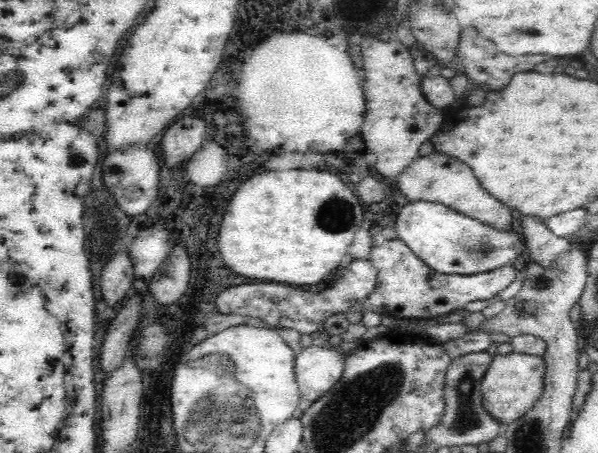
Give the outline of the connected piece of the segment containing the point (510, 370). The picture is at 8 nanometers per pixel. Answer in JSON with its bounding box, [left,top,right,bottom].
[481,353,545,426]

